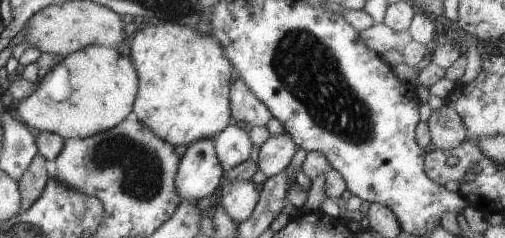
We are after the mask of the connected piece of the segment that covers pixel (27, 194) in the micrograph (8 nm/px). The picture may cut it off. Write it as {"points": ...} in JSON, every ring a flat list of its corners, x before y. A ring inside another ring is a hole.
{"points":[[35,155,29,168,18,180,18,189,21,195,20,212,31,208,31,205,41,196,47,181,50,179,45,162,47,159,43,155]]}

